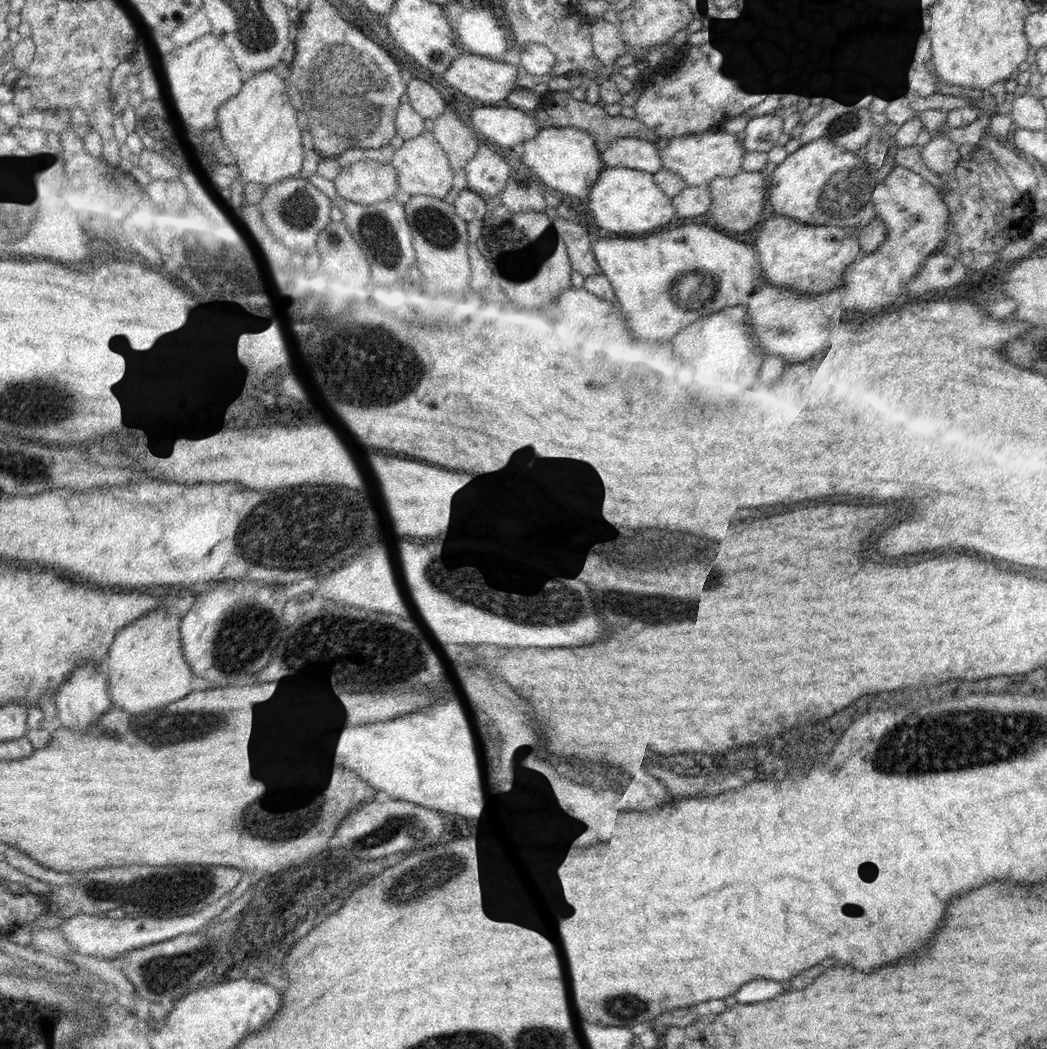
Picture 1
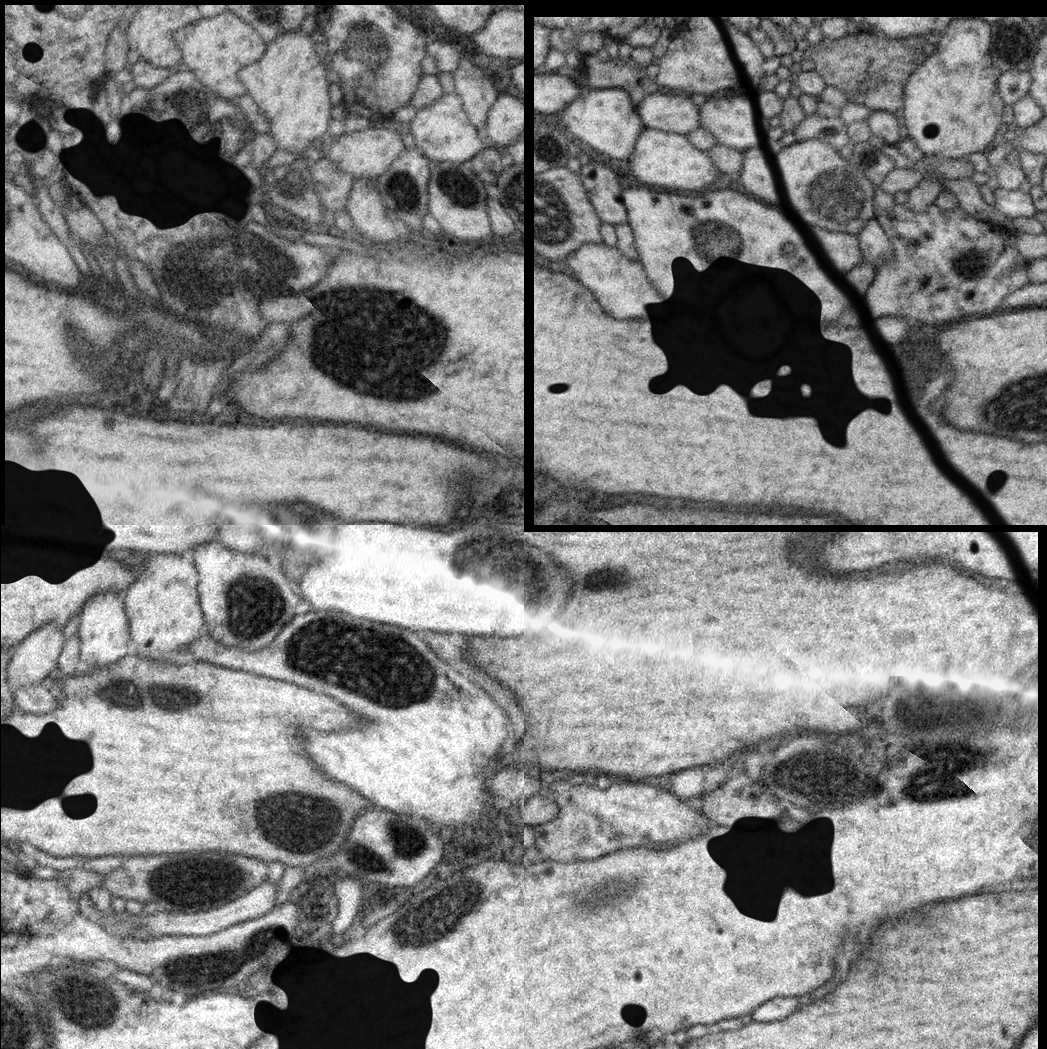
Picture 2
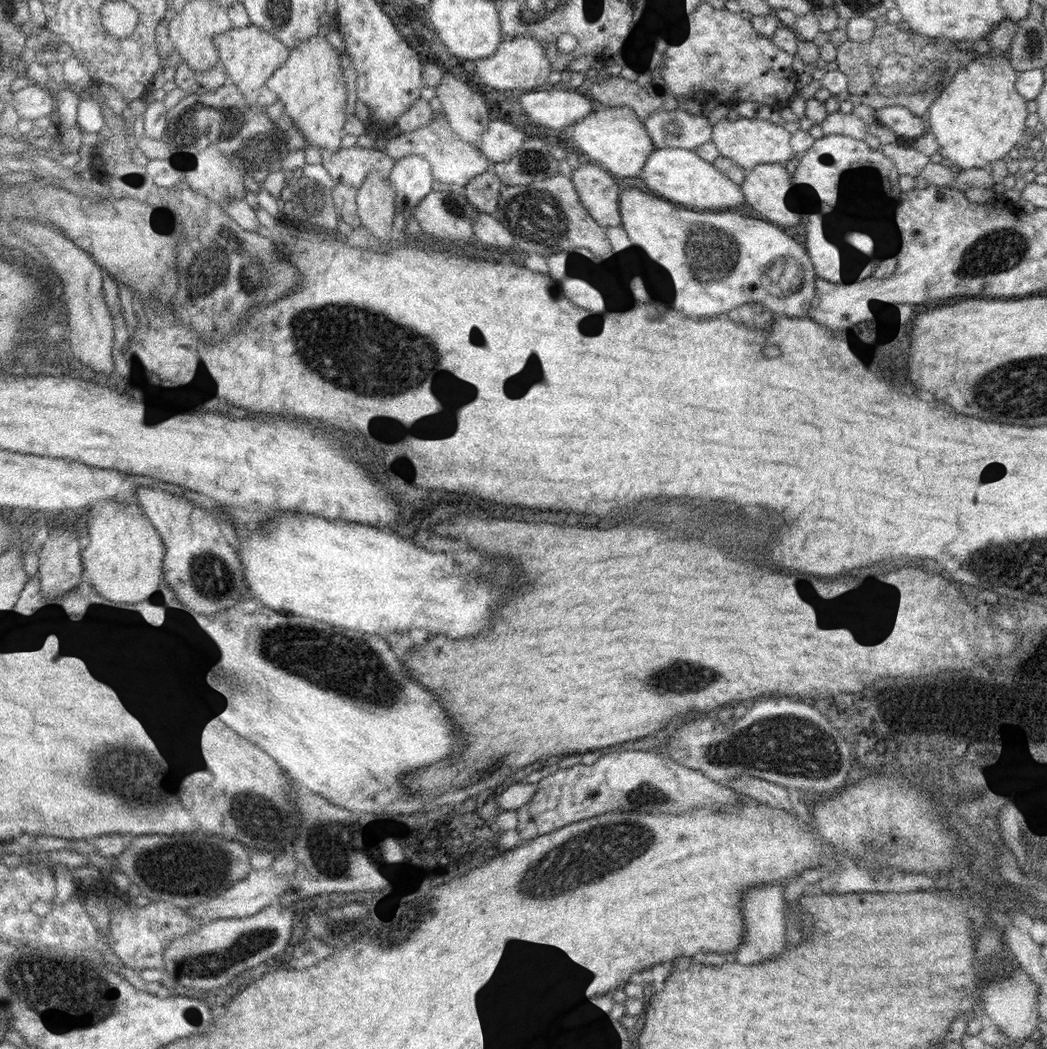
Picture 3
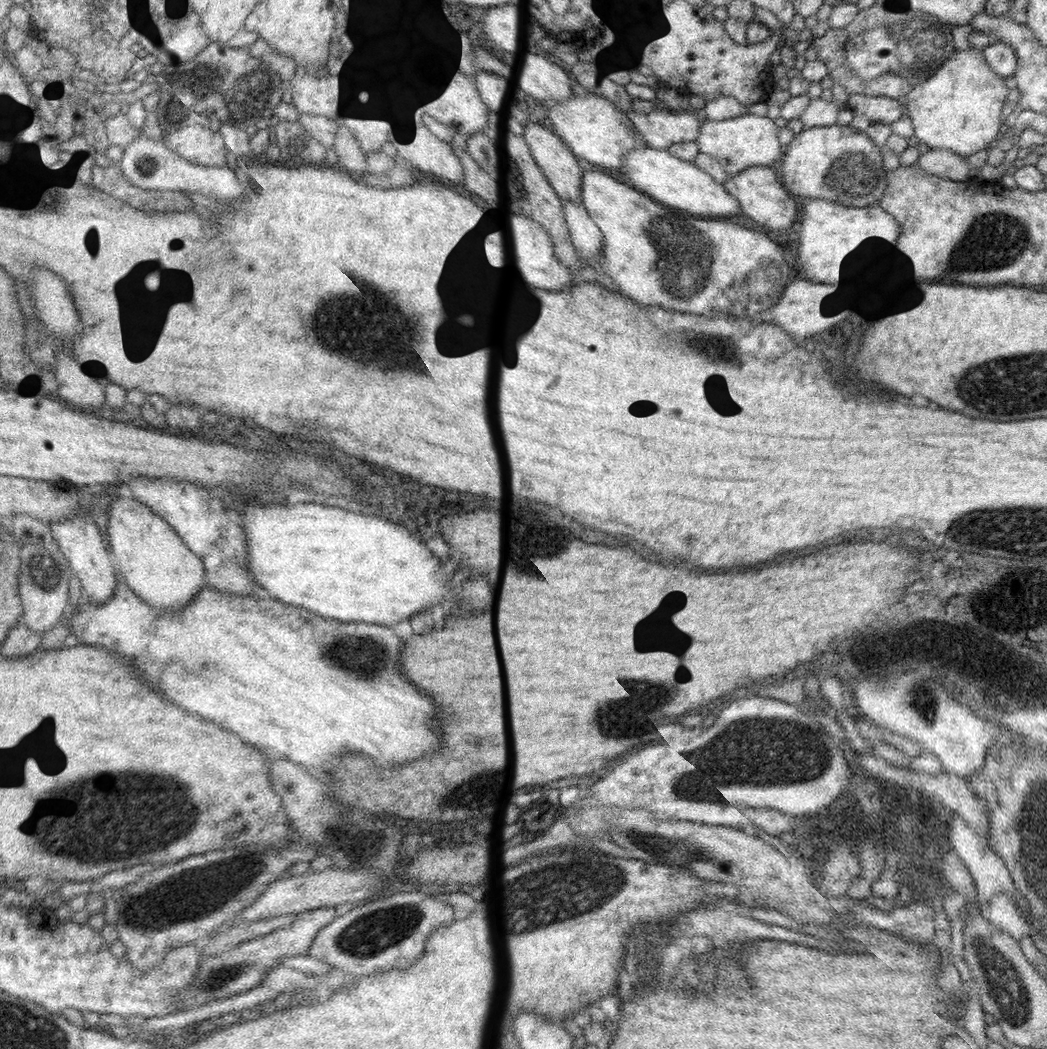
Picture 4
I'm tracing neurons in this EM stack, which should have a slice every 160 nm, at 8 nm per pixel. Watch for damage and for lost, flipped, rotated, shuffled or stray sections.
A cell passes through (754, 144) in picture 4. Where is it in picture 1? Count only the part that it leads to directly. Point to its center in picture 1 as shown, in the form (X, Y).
(700, 158)

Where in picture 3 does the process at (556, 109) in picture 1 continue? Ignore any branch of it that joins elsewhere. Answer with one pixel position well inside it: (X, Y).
(616, 92)

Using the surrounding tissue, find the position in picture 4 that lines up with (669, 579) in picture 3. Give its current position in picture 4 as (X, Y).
(641, 594)

